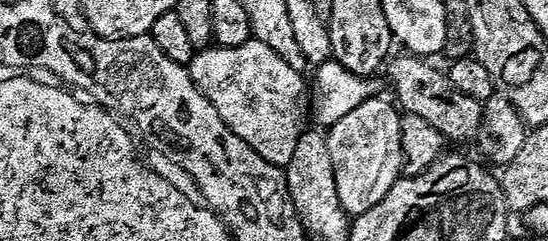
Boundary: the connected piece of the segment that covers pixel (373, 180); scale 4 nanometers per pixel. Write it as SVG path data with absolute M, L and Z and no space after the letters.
M374 97L368 99L355 113L347 113L343 121L328 128L331 165L335 169L335 185L346 215L356 217L375 209L403 175L401 158L402 112L392 102Z

